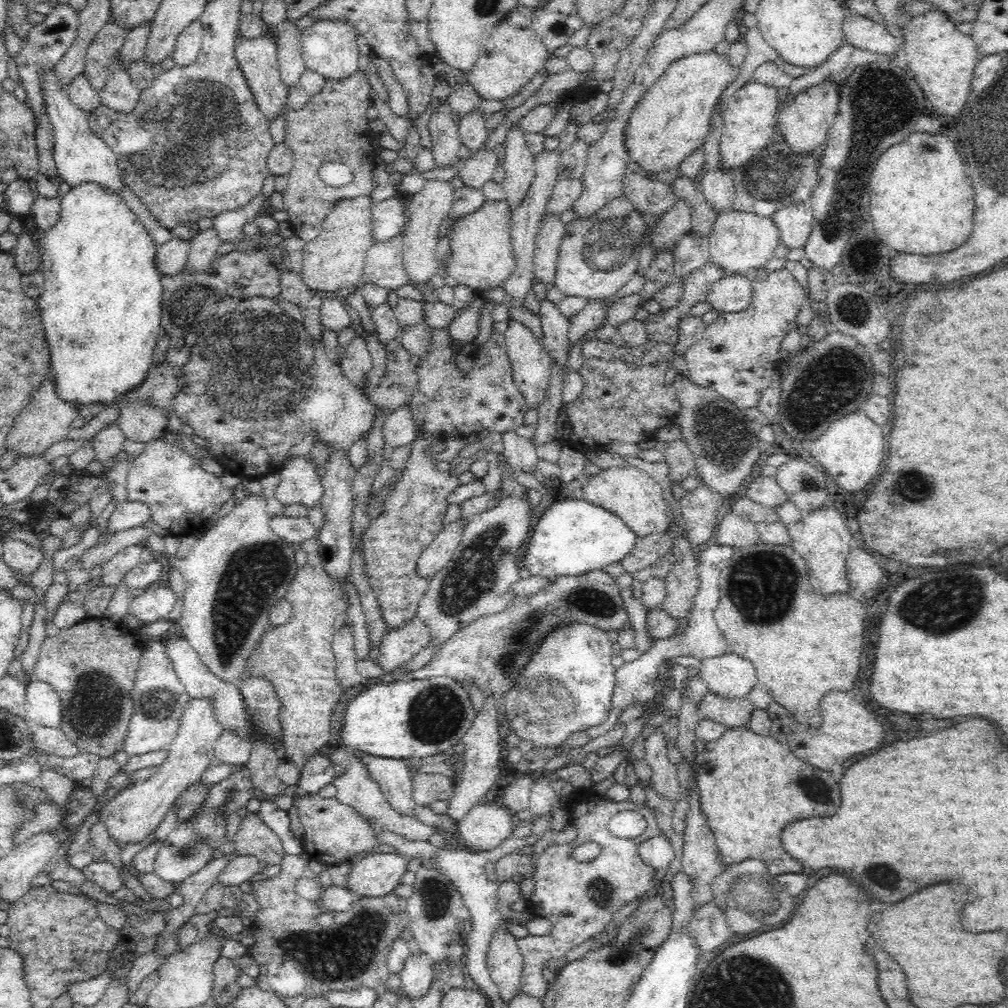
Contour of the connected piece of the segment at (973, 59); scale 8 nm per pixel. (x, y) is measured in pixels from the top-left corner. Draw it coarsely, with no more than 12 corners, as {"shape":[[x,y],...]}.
{"shape":[[934,8],[902,32],[908,67],[938,114],[960,114],[980,58]]}

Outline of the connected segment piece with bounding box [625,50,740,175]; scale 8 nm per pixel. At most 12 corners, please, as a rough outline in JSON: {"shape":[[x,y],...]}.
{"shape":[[684,56],[644,93],[625,147],[648,175],[703,146],[740,69]]}

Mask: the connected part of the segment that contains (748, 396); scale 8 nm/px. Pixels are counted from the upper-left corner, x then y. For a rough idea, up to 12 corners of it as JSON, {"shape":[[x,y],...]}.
{"shape":[[785,267],[752,281],[683,355],[689,378],[757,407],[797,329],[804,288]]}

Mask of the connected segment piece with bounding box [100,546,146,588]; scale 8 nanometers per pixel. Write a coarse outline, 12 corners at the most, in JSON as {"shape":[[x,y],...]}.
{"shape":[[142,546],[127,547],[105,562],[101,585],[116,588],[142,561]]}

